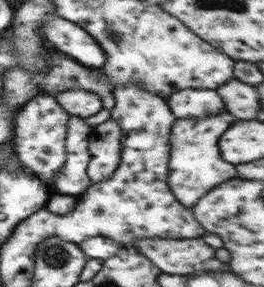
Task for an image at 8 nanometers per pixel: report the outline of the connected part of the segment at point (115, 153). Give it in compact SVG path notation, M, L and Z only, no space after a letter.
M111 118L94 128L88 145L91 157L86 172L89 179L103 181L116 172L121 163L121 133L118 123Z

